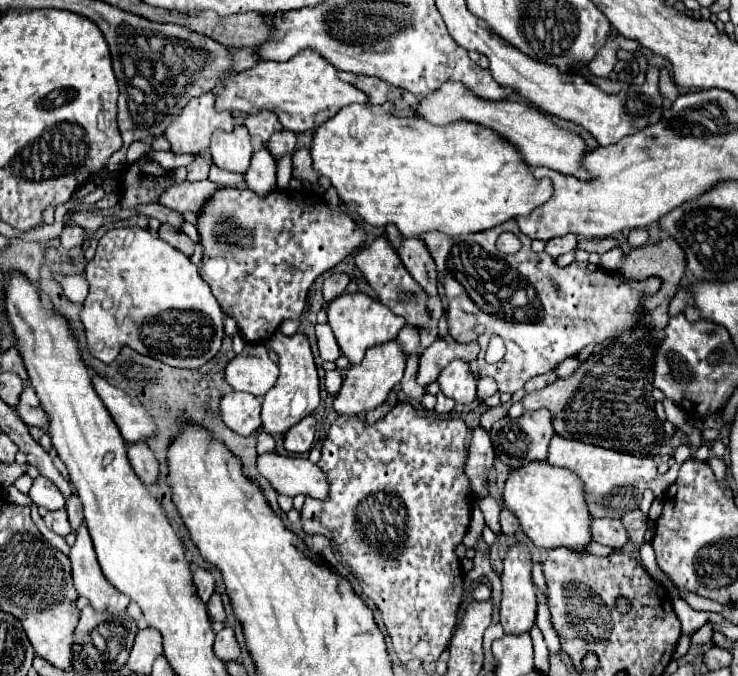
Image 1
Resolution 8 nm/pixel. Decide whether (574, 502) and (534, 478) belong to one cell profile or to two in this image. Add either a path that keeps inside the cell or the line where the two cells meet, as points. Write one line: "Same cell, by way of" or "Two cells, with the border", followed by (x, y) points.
Same cell, by way of (554, 489)

